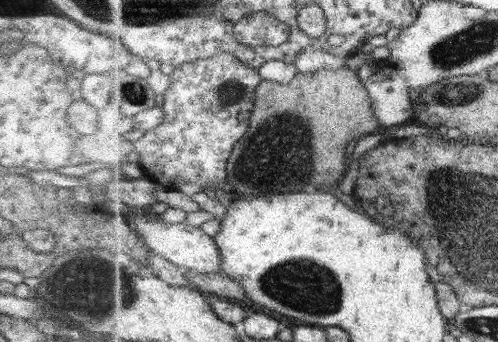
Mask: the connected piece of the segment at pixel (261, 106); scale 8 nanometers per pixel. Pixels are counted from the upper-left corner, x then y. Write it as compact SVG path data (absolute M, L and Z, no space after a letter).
M348 66L320 72L298 72L290 84L263 80L255 93L250 128L237 142L227 162L228 182L244 198L300 192L300 186L318 184L318 170L330 180L338 180L346 170L342 156L356 138L374 134L382 124L374 110L374 101L363 80Z

